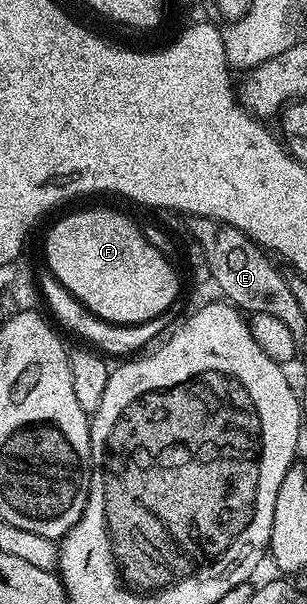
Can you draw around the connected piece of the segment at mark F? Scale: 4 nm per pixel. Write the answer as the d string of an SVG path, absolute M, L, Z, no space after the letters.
M77 210L74 214L69 214L66 218L61 218L49 230L49 235L45 238L45 263L44 265L59 280L59 284L63 284L63 288L67 288L67 292L71 292L89 311L95 316L99 316L108 322L117 322L121 326L127 324L135 324L136 322L146 322L152 318L157 318L160 314L166 313L170 308L169 305L177 298L177 293L181 290L181 282L177 279L177 270L173 267L174 263L170 259L163 256L163 252L159 252L159 248L155 248L147 240L144 229L139 225L136 226L131 219L125 214L120 214L117 210Z

